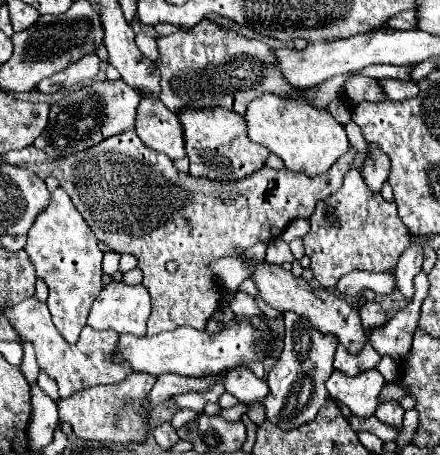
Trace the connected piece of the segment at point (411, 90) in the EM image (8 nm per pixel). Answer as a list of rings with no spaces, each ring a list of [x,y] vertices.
[[[386,78],[386,80],[382,80],[382,88],[390,100],[408,100],[418,94],[416,82],[402,82],[402,80]]]

